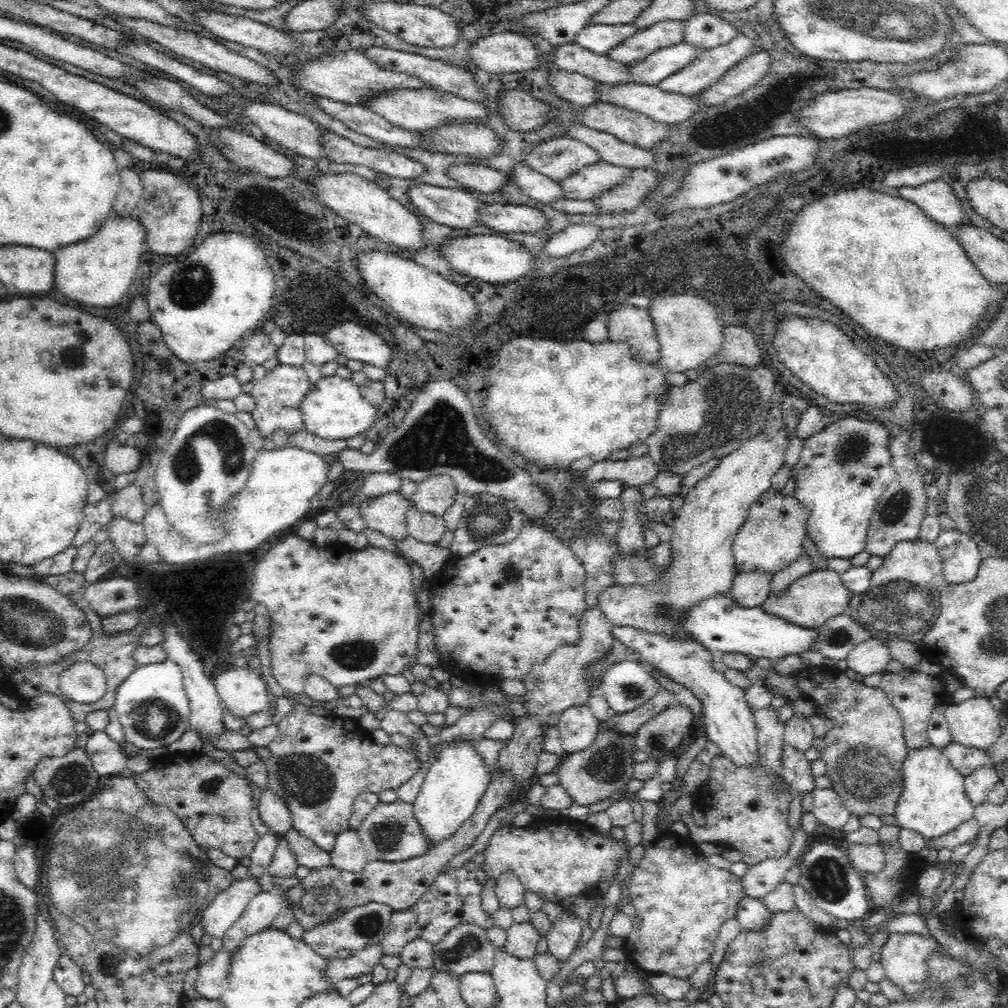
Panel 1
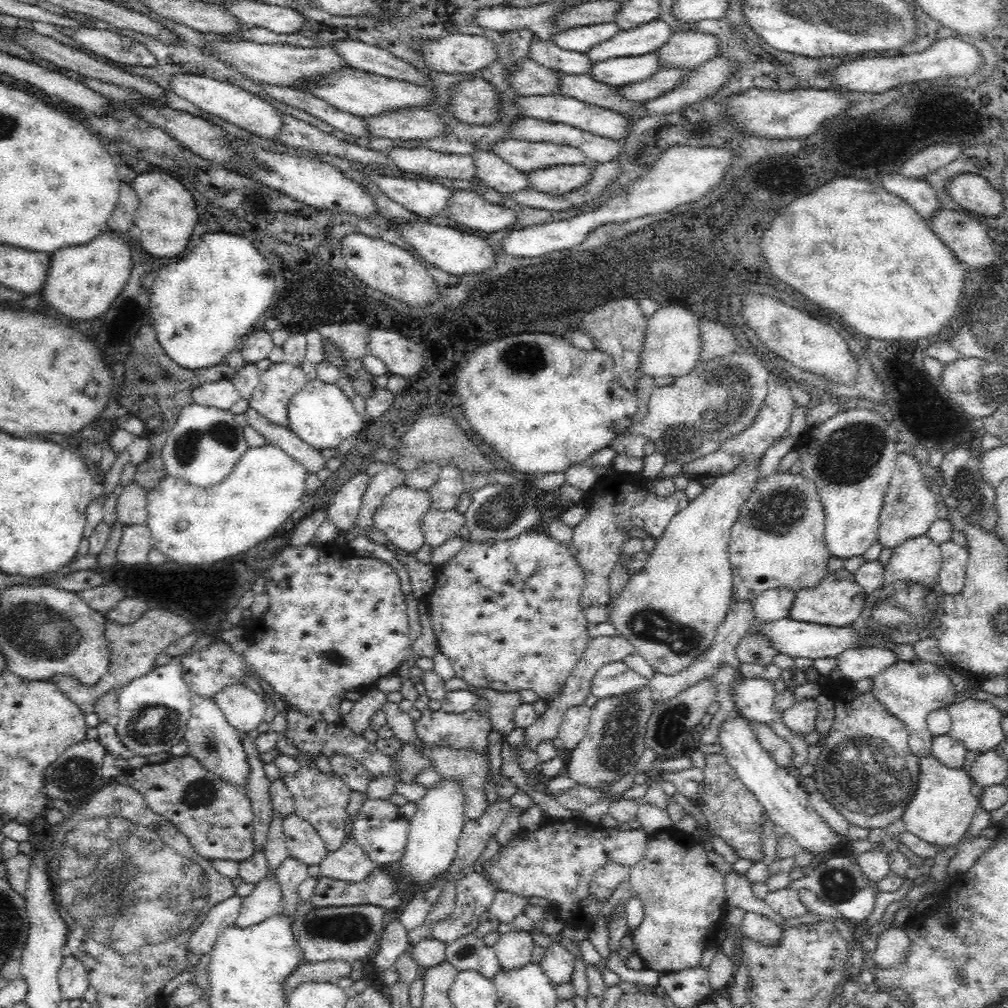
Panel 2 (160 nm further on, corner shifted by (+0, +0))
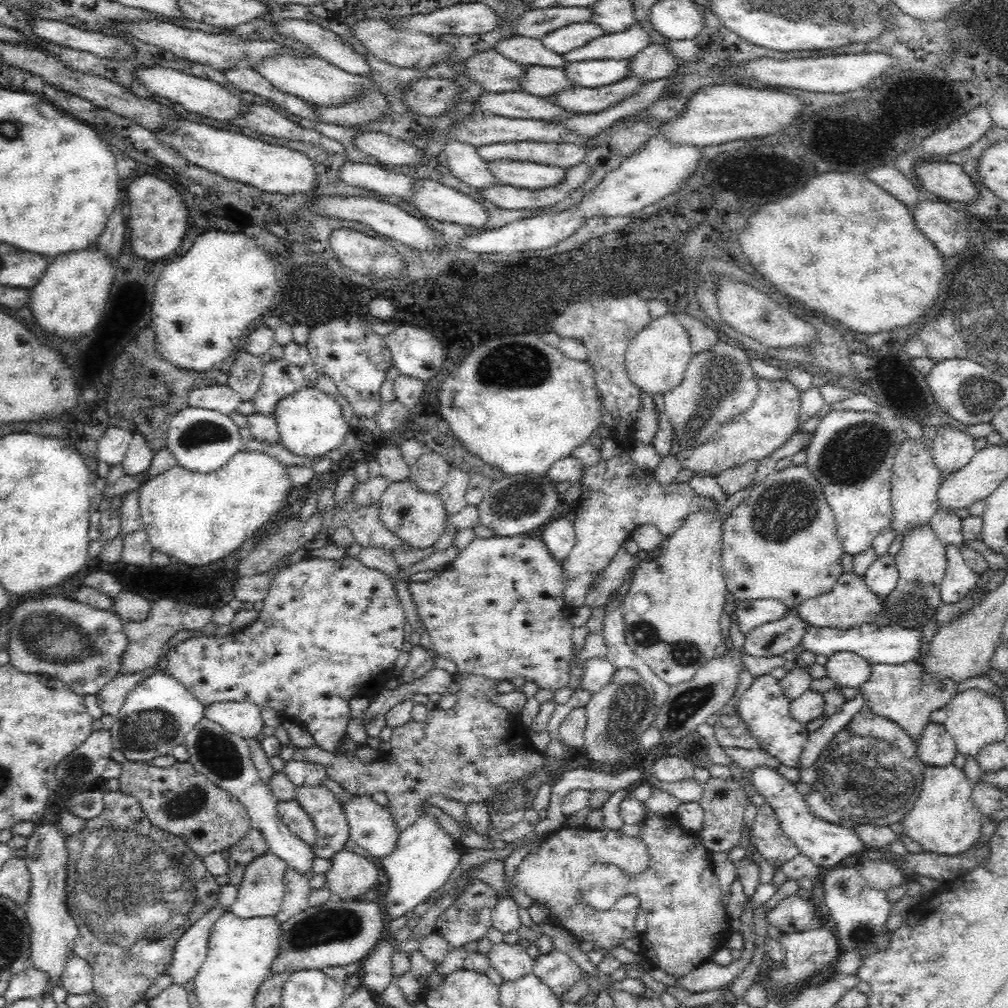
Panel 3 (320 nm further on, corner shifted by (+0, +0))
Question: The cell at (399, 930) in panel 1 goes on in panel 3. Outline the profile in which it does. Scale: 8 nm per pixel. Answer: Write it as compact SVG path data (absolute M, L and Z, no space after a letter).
M384 938L371 951L362 965L362 970L364 970L362 986L378 994L381 994L387 988L393 978L391 958L395 946L395 940L388 942Z

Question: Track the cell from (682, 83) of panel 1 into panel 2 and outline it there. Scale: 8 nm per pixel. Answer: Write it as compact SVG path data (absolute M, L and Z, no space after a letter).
M666 68L658 69L650 78L628 84L617 88L621 100L630 101L630 103L646 102L656 99L662 94L666 94L681 82L681 79L688 75L692 70L688 68Z

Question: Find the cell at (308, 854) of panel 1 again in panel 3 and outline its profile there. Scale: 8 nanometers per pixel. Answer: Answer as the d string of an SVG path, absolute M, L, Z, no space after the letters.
M297 800L278 801L277 814L280 820L306 844L312 845L315 840L316 831L312 819L300 807Z

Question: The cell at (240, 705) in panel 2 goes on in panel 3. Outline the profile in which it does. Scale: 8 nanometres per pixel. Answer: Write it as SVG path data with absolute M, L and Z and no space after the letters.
M248 699L244 701L218 701L209 704L203 711L206 719L243 739L255 738L264 727L260 707Z

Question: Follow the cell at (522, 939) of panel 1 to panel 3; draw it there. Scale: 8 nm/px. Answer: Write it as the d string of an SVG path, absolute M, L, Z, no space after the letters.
M502 941L490 949L489 959L504 981L515 981L533 972L534 958L525 951L523 944L508 945Z

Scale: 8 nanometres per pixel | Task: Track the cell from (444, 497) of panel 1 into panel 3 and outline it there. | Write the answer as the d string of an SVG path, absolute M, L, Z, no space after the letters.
M450 467L446 484L437 492L443 500L443 505L448 515L458 514L458 512L468 505L466 491L469 479L469 472Z

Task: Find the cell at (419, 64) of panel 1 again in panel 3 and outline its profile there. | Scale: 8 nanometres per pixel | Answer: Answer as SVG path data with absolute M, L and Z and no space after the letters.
M280 18L274 24L274 29L289 40L300 42L316 53L317 57L349 74L362 77L370 75L371 69L365 58L359 56L338 35L316 23L299 18Z

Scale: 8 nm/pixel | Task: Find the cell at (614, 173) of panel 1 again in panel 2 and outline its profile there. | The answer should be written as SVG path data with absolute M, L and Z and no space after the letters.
M584 162L579 165L558 165L530 172L520 172L530 188L549 195L566 194L570 190L580 188L590 176L590 164Z

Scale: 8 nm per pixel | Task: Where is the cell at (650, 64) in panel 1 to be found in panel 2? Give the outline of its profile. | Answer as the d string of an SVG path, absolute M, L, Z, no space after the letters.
M650 52L643 56L617 57L594 62L591 72L586 76L591 76L595 82L618 88L650 78L658 69L657 53Z

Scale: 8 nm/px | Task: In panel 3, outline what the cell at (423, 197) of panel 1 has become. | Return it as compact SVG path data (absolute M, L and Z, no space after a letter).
M364 162L336 163L336 166L336 174L340 181L408 203L408 194L412 190L412 177L393 173L387 171L383 166Z

